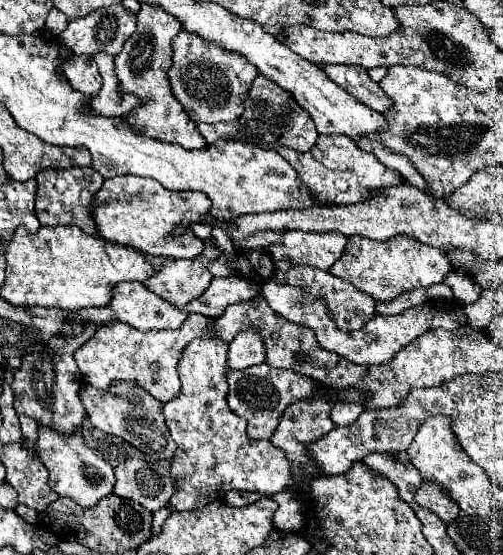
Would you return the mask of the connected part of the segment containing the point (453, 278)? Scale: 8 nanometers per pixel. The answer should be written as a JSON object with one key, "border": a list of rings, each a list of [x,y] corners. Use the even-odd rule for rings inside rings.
{"border":[[[450,271],[446,277],[444,277],[444,283],[452,289],[454,297],[460,301],[460,303],[474,303],[478,301],[480,293],[482,293],[482,287],[474,281],[470,281],[468,277],[460,277],[458,273]]]}

